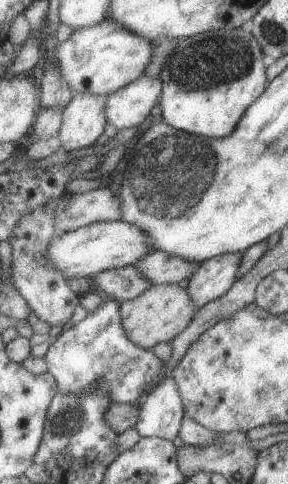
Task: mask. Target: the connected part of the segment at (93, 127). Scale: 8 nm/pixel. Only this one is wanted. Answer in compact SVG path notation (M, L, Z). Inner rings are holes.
M92 93L74 94L69 105L63 112L63 125L59 137L63 140L64 150L78 150L88 148L104 134L104 128L109 123L106 109L109 95L95 95Z

